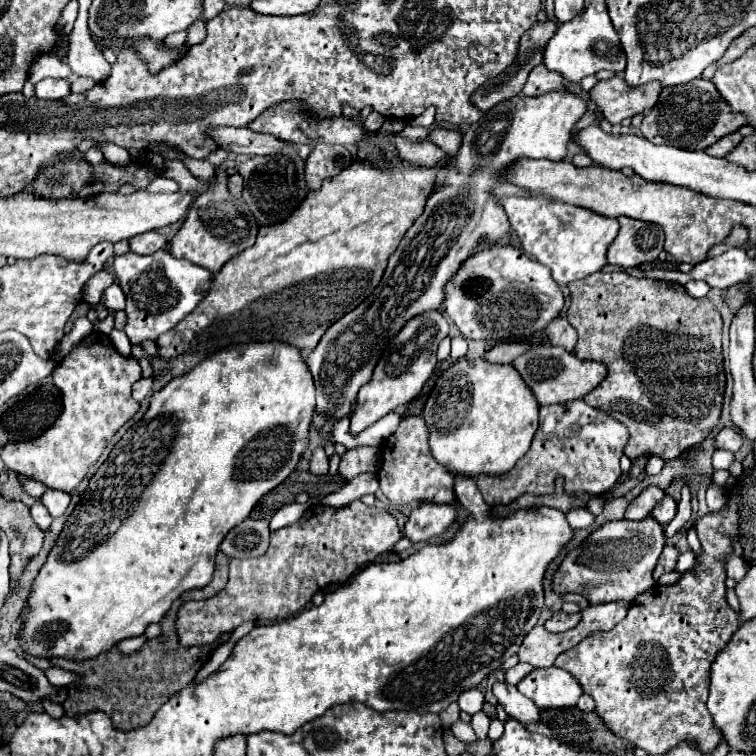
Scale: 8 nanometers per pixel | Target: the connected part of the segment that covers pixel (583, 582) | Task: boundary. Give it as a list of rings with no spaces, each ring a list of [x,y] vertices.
[[[650,516],[644,520],[612,520],[594,530],[580,546],[572,548],[552,576],[552,592],[582,594],[590,604],[608,604],[616,600],[632,602],[638,594],[656,582],[652,570],[664,548],[664,528]]]

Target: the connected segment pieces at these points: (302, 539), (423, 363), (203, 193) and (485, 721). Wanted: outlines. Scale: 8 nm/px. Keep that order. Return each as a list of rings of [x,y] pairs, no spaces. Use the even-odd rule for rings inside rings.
[[[354,500],[344,508],[330,508],[322,504],[310,506],[296,524],[284,526],[272,534],[270,548],[264,556],[248,560],[230,560],[230,580],[222,592],[208,600],[184,602],[180,606],[176,618],[178,642],[182,646],[212,644],[220,638],[222,632],[232,632],[246,620],[282,620],[294,616],[310,602],[318,588],[322,590],[330,584],[346,584],[354,574],[358,574],[366,564],[374,562],[380,554],[392,552],[394,544],[400,538],[402,536],[396,518],[386,510],[362,504],[362,500]]]
[[[426,312],[424,316],[412,318],[388,344],[384,356],[376,364],[374,376],[368,384],[364,384],[358,392],[356,410],[350,414],[350,434],[356,436],[374,422],[378,422],[388,412],[396,410],[402,404],[414,400],[424,382],[430,378],[436,366],[436,348],[442,338],[448,336],[448,322],[442,312]]]
[[[218,148],[206,159],[216,166],[216,182],[210,188],[202,186],[202,182],[198,178],[194,178],[190,174],[190,170],[180,160],[168,160],[164,164],[162,174],[166,174],[166,178],[172,178],[174,182],[178,182],[180,190],[194,190],[196,188],[196,194],[198,194],[196,200],[188,208],[188,214],[186,214],[182,228],[170,240],[170,254],[174,258],[190,260],[192,264],[198,264],[210,272],[218,272],[232,256],[240,254],[242,250],[246,250],[254,244],[256,234],[258,234],[258,222],[252,216],[250,208],[244,204],[244,200],[234,198],[226,188],[228,174],[222,168],[222,164],[228,160],[228,150],[224,152],[224,148]]]
[[[478,712],[478,714],[474,714],[470,723],[478,739],[487,738],[490,726],[490,718],[488,718],[484,712]]]

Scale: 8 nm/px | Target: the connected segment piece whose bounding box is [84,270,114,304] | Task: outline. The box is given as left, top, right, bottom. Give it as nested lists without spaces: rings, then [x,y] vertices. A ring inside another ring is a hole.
[[[100,270],[98,274],[94,274],[90,280],[88,280],[88,288],[86,288],[86,294],[84,294],[84,300],[88,304],[98,304],[100,302],[100,296],[102,292],[108,288],[108,284],[114,282],[114,276],[106,276],[106,270]]]

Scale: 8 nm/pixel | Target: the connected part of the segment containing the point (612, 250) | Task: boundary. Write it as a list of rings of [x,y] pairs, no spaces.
[[[620,216],[620,232],[606,252],[608,264],[638,268],[654,262],[664,250],[664,232],[658,224]]]

